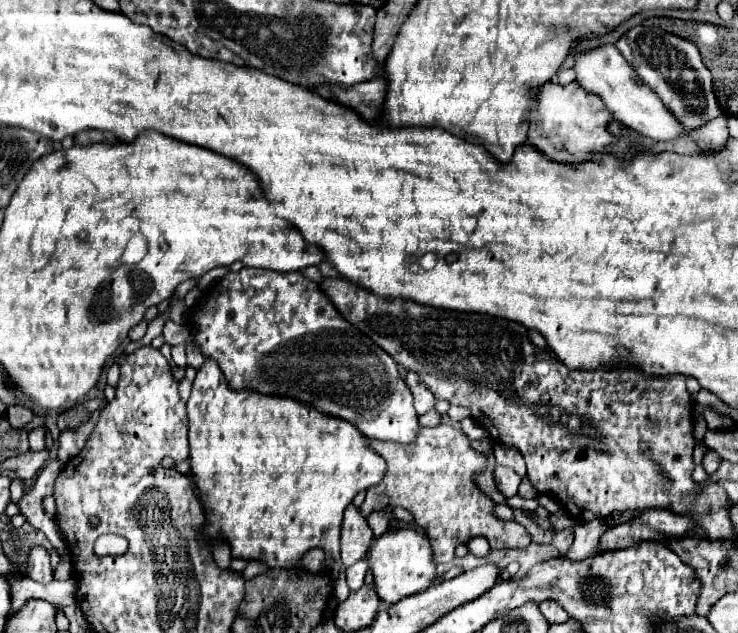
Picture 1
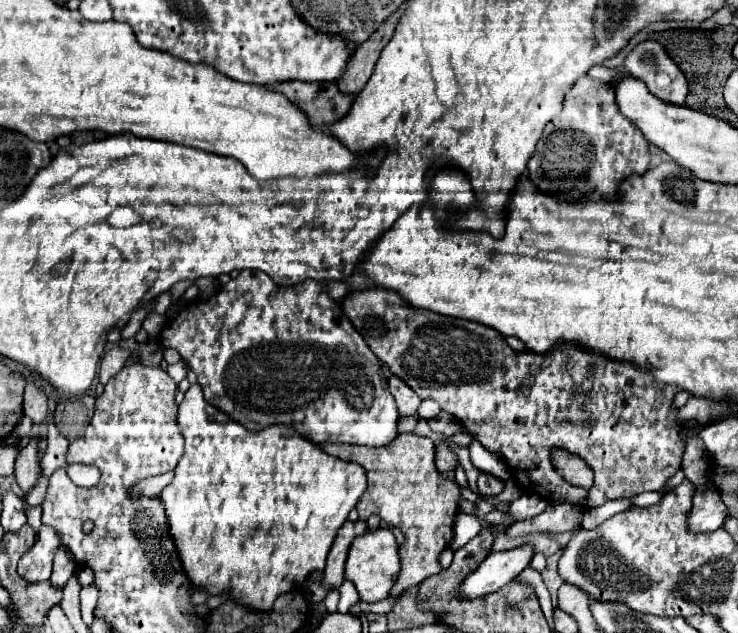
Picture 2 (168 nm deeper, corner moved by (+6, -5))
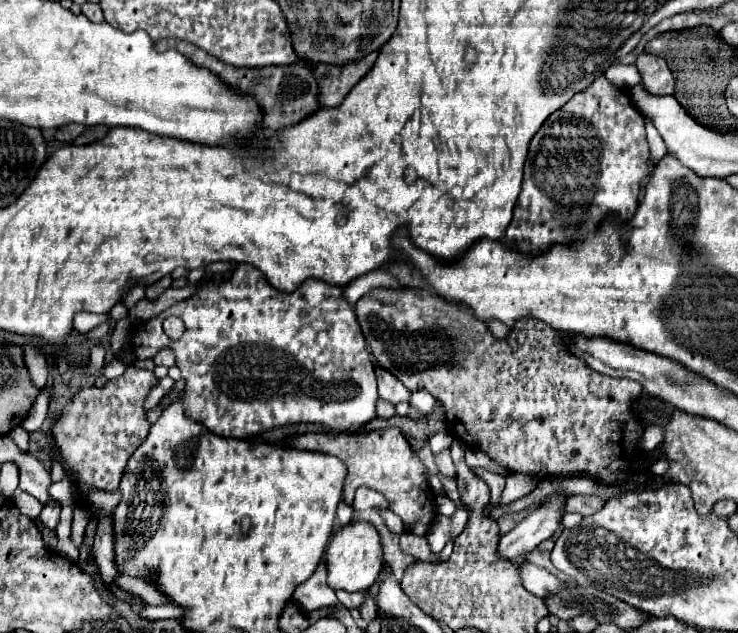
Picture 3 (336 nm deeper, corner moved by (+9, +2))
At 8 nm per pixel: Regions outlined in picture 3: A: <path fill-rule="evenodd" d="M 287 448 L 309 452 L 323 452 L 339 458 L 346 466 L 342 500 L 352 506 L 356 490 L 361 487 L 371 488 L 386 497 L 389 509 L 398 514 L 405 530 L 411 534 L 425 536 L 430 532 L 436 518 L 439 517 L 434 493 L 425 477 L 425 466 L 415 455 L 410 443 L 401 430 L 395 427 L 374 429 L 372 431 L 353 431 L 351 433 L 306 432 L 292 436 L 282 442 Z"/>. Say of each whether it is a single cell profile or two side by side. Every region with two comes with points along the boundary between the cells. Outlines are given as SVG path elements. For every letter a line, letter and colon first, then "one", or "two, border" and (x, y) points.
A: one

